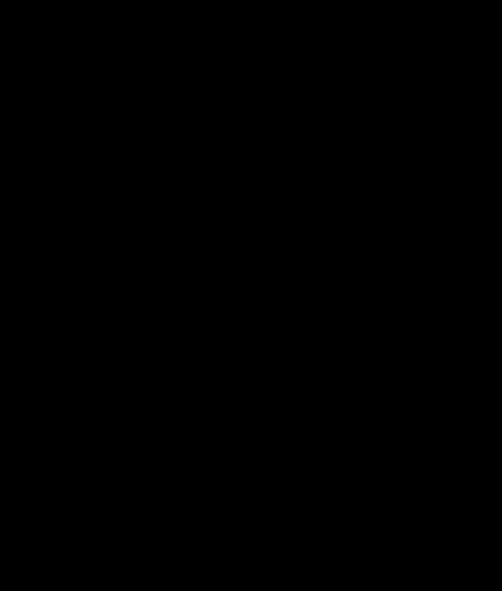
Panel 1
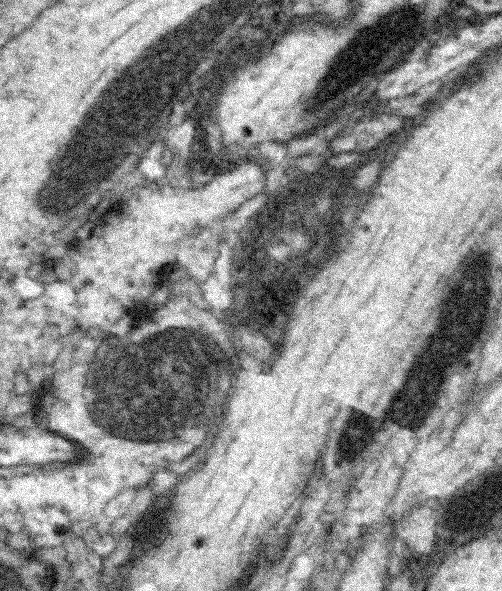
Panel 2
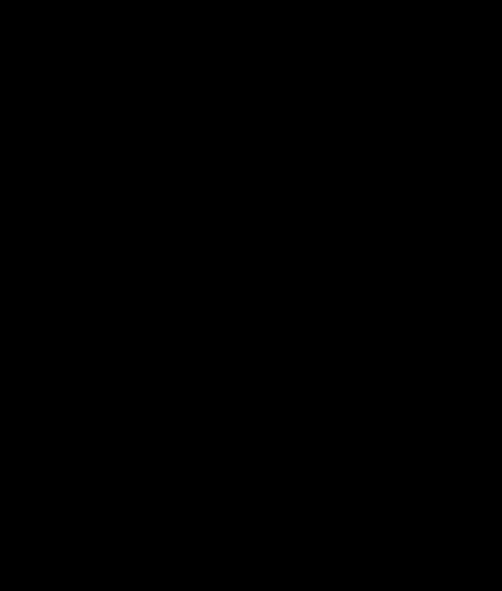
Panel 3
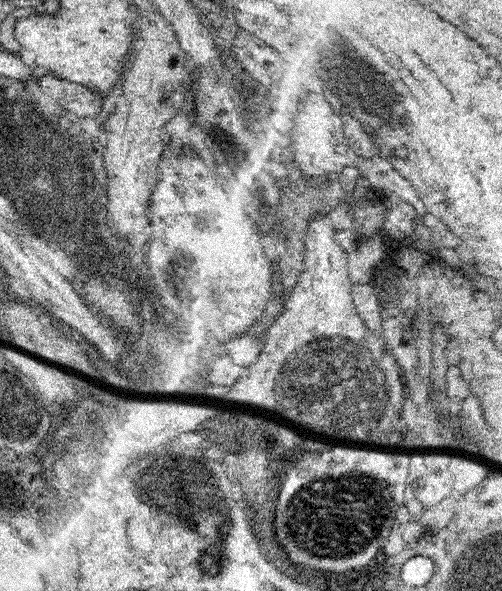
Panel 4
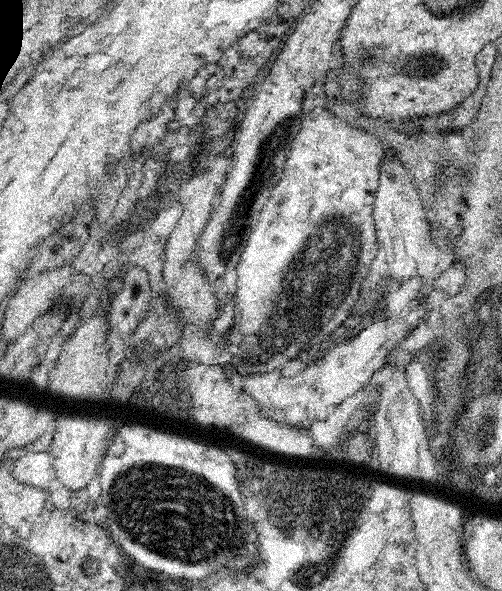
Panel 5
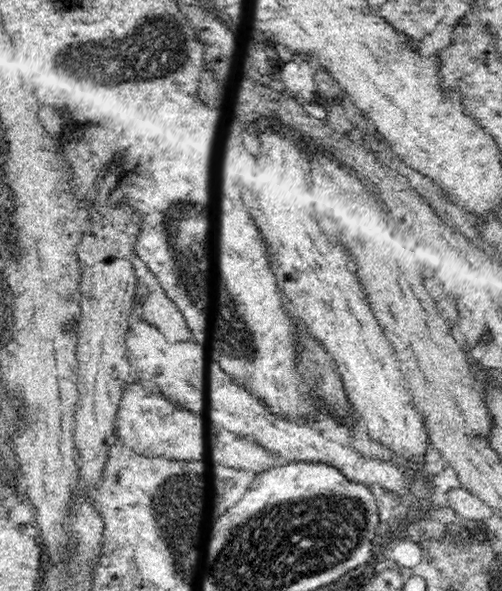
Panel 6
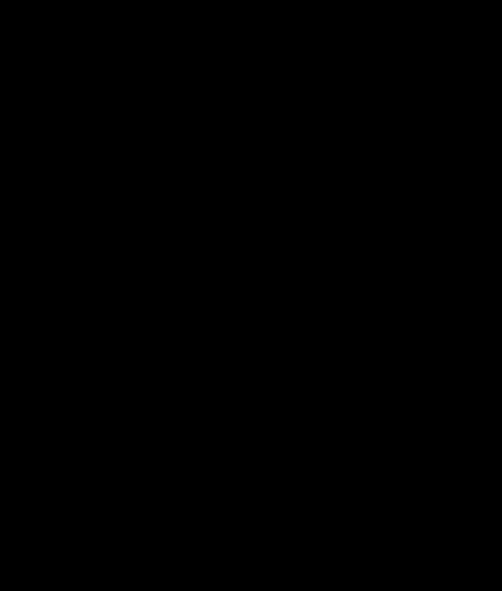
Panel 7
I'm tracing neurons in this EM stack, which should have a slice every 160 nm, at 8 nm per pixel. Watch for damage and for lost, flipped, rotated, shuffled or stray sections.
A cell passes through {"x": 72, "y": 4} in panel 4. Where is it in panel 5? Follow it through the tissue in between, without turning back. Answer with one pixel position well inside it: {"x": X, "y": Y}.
{"x": 413, "y": 62}

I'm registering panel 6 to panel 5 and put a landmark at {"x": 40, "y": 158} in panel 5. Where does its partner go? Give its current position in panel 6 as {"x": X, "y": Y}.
{"x": 453, "y": 140}

